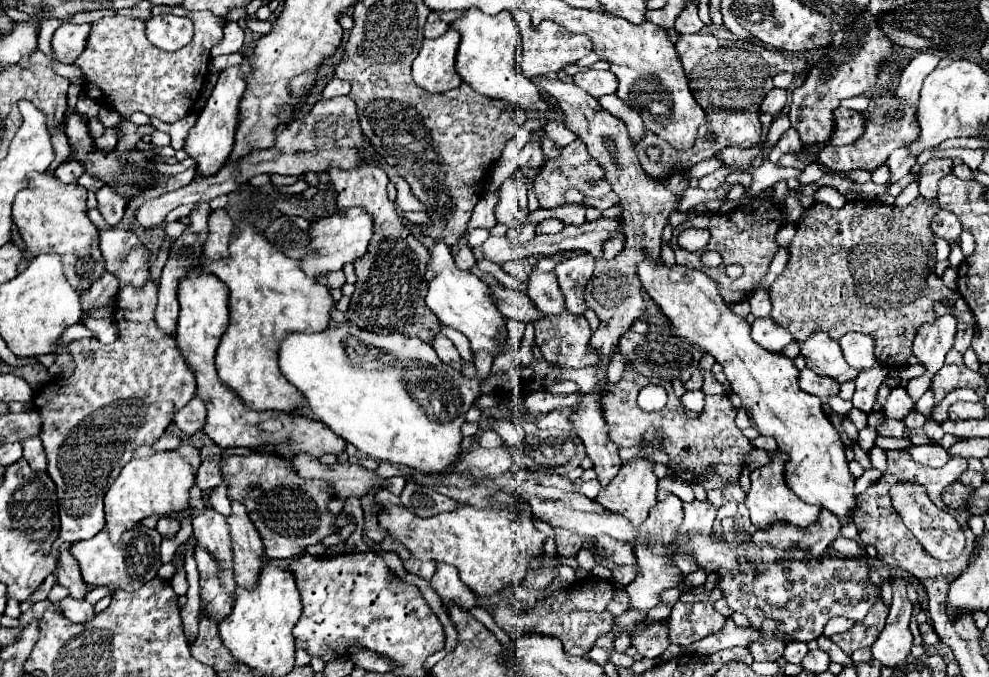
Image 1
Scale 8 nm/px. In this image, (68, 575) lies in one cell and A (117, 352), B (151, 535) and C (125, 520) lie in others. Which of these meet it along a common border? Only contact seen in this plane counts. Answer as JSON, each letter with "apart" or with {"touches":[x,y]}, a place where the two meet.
{"A":{"touches":[59,545]},"B":{"touches":[78,567]},"C":"apart"}

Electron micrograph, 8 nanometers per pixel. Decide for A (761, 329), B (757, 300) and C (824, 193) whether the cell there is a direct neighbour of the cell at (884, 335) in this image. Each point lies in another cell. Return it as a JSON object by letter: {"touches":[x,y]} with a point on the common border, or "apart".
{"A":{"touches":[781,327]},"B":{"touches":[770,302]},"C":{"touches":[829,205]}}

